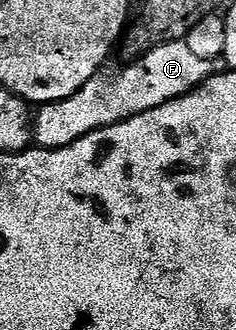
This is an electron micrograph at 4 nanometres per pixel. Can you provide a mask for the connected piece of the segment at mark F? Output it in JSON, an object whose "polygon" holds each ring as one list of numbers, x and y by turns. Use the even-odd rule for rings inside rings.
{"polygon":[[165,41,156,45,149,52,142,54,134,63,127,63,116,77,100,75,94,81,85,83,79,93,75,93,64,101,54,101,51,105,44,105,33,117,33,141,40,149,60,149,73,144,77,139,89,135,98,129,121,123,133,115,141,115,145,111,153,111,165,103,178,97,184,97,198,85,202,85,208,77,212,76,212,62,199,58,193,51,189,51,186,41]]}

